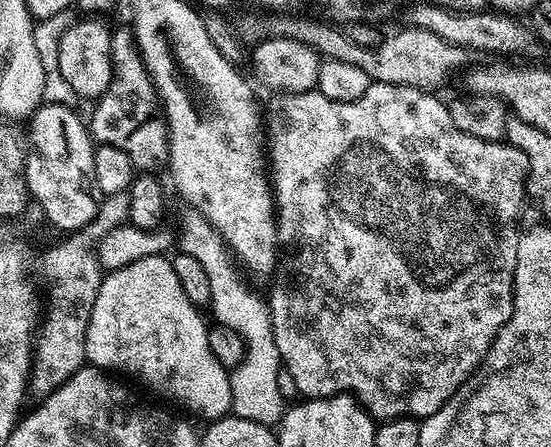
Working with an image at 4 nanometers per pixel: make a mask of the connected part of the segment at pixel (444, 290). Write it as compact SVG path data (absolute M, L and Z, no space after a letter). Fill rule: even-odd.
M374 82L370 84L363 96L359 96L359 100L351 100L350 102L327 100L327 96L323 96L314 88L302 94L278 93L270 100L269 110L267 106L267 158L271 163L271 189L275 199L277 245L279 247L277 269L271 278L271 281L274 282L273 291L267 294L267 301L271 324L273 325L273 335L275 336L275 348L279 348L284 373L287 378L293 381L294 388L306 399L330 398L336 394L352 394L377 420L407 417L418 420L430 418L432 414L439 412L439 408L443 408L443 404L447 404L449 397L469 379L470 374L480 367L481 361L489 355L489 349L495 336L504 328L511 316L513 311L513 277L517 263L517 240L519 237L517 217L521 214L521 201L526 201L527 198L529 161L523 151L510 146L508 141L488 142L487 140L479 140L475 136L467 136L467 132L459 132L459 128L455 128L455 124L451 124L448 105L444 101L441 103L435 95L436 93L420 90L418 86L396 86L395 84Z

